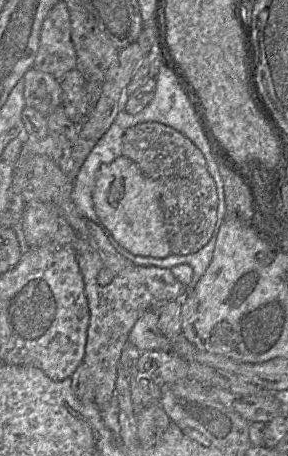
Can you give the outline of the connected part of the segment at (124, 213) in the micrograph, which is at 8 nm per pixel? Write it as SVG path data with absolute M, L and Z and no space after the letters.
M122 155L102 168L93 190L93 204L101 222L127 251L136 256L153 258L165 258L171 254L159 186L129 158Z

